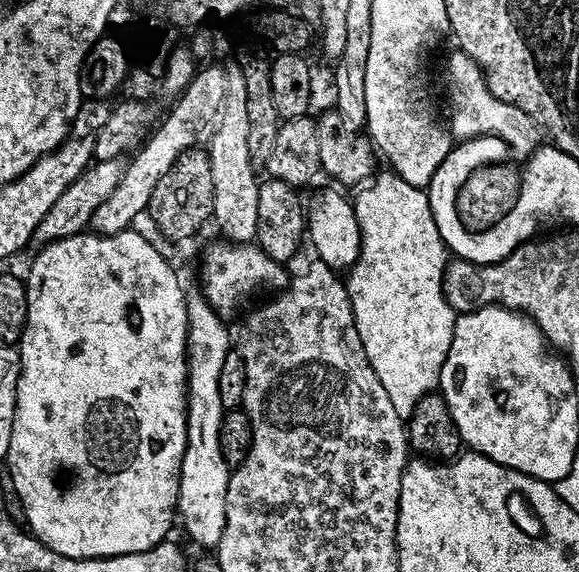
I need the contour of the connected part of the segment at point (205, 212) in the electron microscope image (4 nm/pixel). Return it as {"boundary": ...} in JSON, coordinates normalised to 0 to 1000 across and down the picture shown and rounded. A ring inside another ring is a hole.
{"boundary":[[[332,259],[313,266],[313,273],[299,280],[299,294],[292,294],[292,301],[271,315],[271,329],[264,329],[252,369],[264,378],[278,413],[304,427],[333,414],[356,388],[366,386],[368,294],[361,287],[356,260]]]}

